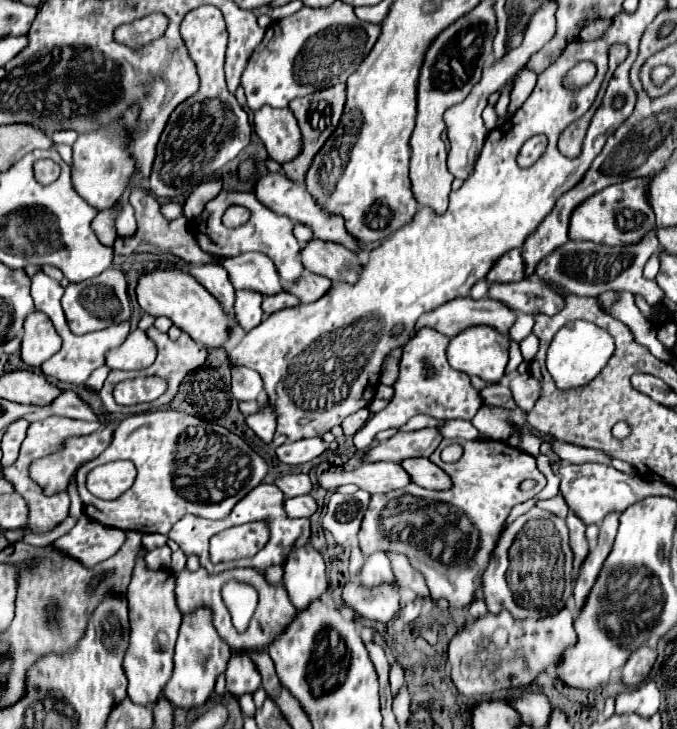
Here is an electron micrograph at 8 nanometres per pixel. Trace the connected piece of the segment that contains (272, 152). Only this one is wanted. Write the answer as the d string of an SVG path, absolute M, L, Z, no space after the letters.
M265 106L261 110L253 112L253 128L255 134L261 138L261 142L267 148L267 154L277 160L277 162L289 162L293 160L299 152L301 152L301 132L297 126L297 120L293 116L293 112L289 108L273 108L273 106Z

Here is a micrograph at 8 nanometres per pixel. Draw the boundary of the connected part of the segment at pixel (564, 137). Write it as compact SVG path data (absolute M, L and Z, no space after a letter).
M603 84L603 88L601 88L601 96L597 98L597 102L591 106L591 110L583 116L583 118L579 118L577 122L573 122L563 134L561 134L561 140L559 140L559 150L561 150L561 154L563 156L567 156L567 158L579 158L581 156L581 150L583 150L583 140L585 140L585 134L587 134L587 128L589 128L589 122L591 122L591 118L593 118L593 114L595 114L595 110L599 108L599 104L601 104L601 98L603 98L603 92L605 92L605 88L607 88L607 84Z

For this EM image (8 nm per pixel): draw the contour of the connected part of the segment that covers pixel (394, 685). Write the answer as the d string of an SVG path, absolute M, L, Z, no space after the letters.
M393 664L393 668L391 668L391 692L393 692L393 696L397 696L397 692L399 692L399 688L405 684L405 680L403 680L403 670L399 668L399 664Z

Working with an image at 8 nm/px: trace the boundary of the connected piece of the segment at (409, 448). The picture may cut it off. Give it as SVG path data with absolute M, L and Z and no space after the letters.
M425 428L417 432L397 432L393 438L371 446L363 454L363 462L395 462L401 464L407 458L429 458L441 442L437 428Z

